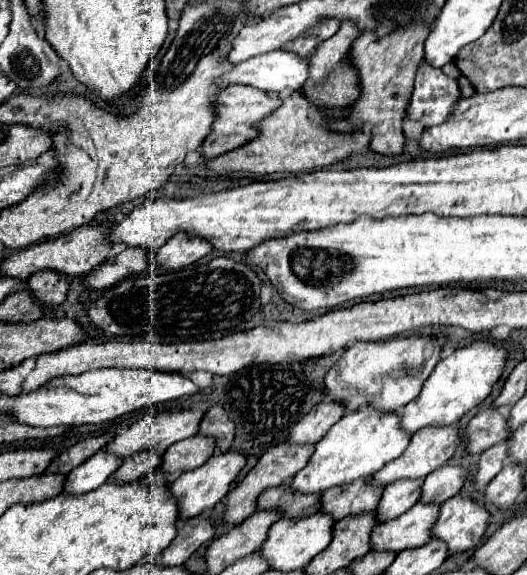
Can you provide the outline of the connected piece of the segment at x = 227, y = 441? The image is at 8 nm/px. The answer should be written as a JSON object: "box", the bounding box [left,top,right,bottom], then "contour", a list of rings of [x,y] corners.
{"box":[199,406,235,452],"contour":[[[219,406],[209,408],[199,428],[199,434],[203,436],[217,436],[217,448],[221,452],[227,452],[231,448],[233,432],[235,432],[233,420],[229,418],[229,414],[225,414],[225,408]]]}

